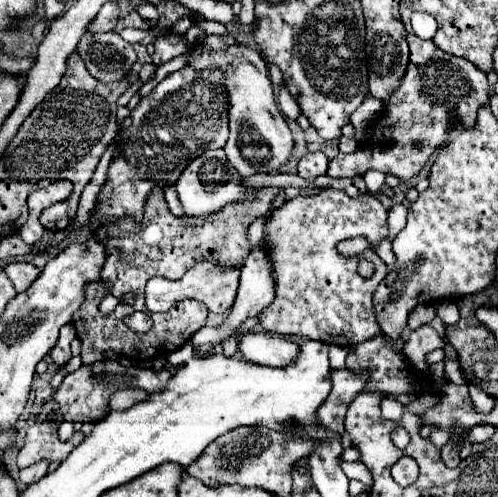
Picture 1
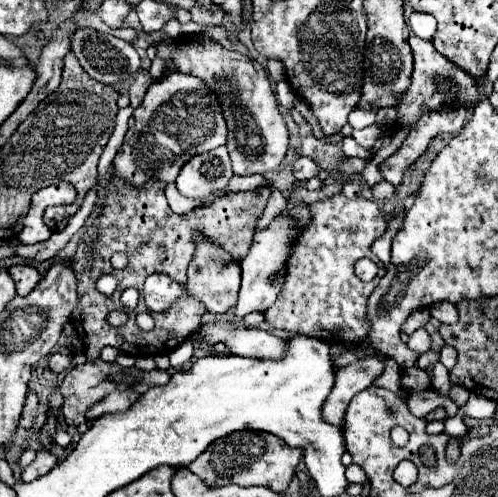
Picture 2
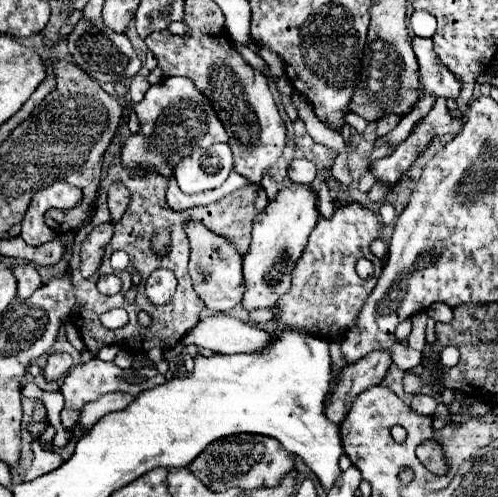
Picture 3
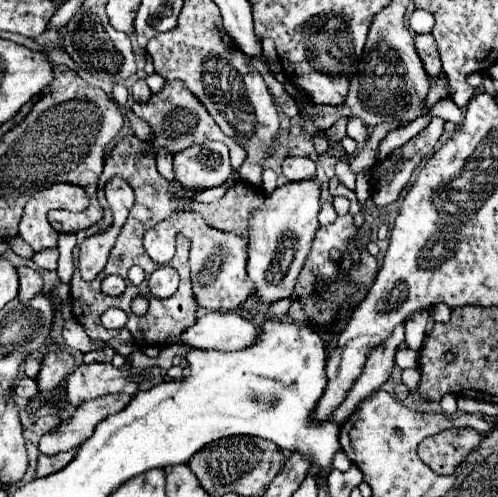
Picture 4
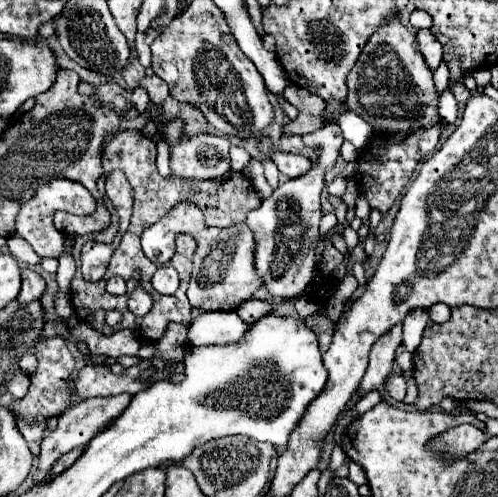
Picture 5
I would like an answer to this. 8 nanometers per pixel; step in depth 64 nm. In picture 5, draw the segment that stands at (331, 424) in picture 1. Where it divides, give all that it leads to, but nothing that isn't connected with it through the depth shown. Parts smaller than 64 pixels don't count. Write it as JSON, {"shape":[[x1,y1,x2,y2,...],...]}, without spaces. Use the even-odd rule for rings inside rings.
{"shape":[[396,324,380,340,376,340,376,344,372,346,372,352,370,352,368,370,360,384,362,394,382,388,388,374,392,372,392,362,396,358,396,348,400,344,402,344,402,324]]}

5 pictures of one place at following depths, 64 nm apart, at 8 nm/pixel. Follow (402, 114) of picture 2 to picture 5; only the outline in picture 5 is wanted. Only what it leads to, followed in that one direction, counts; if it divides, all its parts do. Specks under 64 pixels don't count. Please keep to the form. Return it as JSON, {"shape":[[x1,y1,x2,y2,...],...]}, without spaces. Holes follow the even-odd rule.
{"shape":[[418,30,416,40,420,44,420,52,424,54,426,64,432,70,436,70,438,64,440,64,440,60,442,60,442,46,440,46,440,42,436,40,436,36,430,30]]}

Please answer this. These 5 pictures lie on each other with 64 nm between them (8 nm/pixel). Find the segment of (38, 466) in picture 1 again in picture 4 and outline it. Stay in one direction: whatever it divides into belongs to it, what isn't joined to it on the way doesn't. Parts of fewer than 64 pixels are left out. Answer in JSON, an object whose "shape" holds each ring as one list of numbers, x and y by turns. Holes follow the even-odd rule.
{"shape":[[72,450,72,452,62,452,62,454,56,454,56,456,40,456,36,476,50,476,50,474,58,472,58,470,64,468,74,456,76,456,76,450]]}

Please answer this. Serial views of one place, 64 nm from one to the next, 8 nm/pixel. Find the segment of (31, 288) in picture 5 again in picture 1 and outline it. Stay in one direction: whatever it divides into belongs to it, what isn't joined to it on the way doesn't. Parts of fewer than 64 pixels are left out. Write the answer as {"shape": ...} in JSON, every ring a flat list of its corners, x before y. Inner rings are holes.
{"shape":[[12,262,4,268,4,272,12,280,18,294,26,292,30,288,30,284,40,276,40,270,34,264,26,264,26,262]]}

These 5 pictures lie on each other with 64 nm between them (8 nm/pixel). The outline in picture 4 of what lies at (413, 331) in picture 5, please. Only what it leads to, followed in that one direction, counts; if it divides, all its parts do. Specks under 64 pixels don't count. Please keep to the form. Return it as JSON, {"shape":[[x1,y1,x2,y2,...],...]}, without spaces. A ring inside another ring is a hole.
{"shape":[[420,310,420,312,414,312,412,316,408,316,408,320,404,322,404,326,406,326,406,346,410,350,422,348,428,318,430,318,428,310]]}

